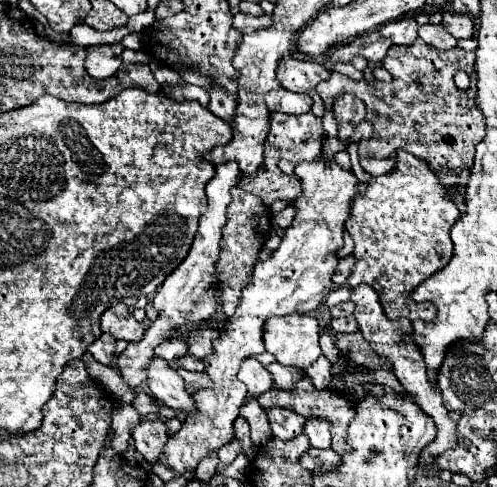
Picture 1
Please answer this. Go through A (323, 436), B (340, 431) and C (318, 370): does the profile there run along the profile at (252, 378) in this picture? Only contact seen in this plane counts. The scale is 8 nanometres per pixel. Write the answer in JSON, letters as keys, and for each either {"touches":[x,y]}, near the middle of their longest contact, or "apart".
{"A":"apart","B":{"touches":[264,391]},"C":"apart"}

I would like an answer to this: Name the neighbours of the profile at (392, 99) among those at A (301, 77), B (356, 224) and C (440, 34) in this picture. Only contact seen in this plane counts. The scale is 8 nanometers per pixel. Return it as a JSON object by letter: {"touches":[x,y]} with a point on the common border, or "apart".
{"A":{"touches":[323,80]},"B":{"touches":[427,165]},"C":{"touches":[434,47]}}

